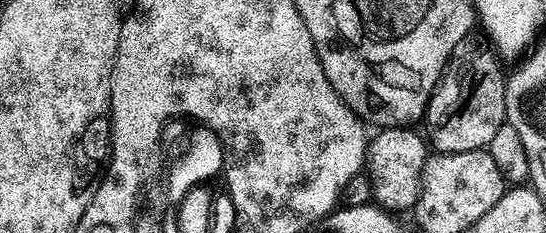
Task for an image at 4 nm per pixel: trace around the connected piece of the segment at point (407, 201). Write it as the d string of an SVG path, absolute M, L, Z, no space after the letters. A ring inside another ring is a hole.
M385 127L371 136L366 156L366 174L372 183L372 199L375 206L384 208L389 213L396 211L411 212L416 206L416 198L420 196L420 174L424 162L430 154L429 144L423 134L415 135L415 130L406 127Z

